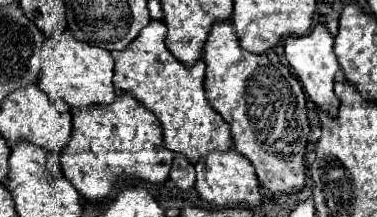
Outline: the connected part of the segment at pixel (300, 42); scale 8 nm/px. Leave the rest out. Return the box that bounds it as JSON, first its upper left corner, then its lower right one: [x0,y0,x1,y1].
[285,23,339,115]

